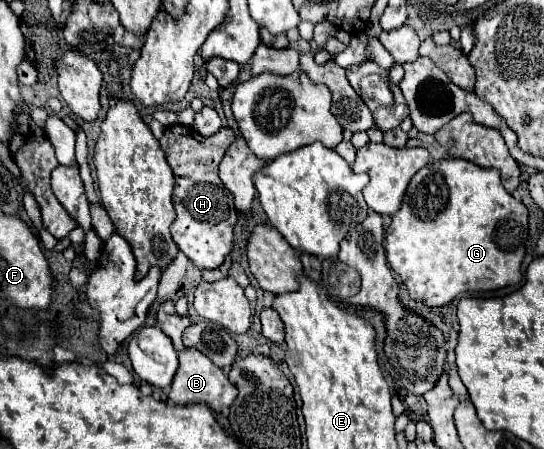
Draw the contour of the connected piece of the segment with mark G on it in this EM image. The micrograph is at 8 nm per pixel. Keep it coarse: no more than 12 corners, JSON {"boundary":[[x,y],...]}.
{"boundary":[[424,166],[386,230],[414,300],[522,280],[528,208],[496,170]]}

